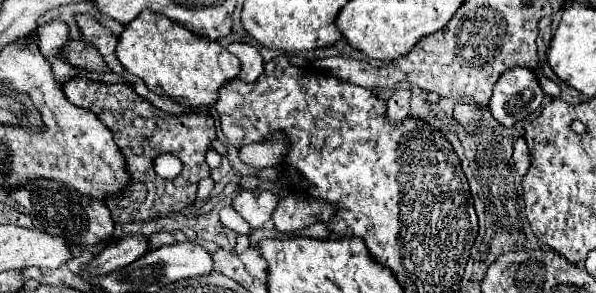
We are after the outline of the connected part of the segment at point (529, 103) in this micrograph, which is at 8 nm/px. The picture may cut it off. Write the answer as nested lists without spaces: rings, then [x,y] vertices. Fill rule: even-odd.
[[[514,66],[496,82],[490,110],[502,126],[512,126],[532,114],[540,102],[542,88],[536,72],[526,66]]]

